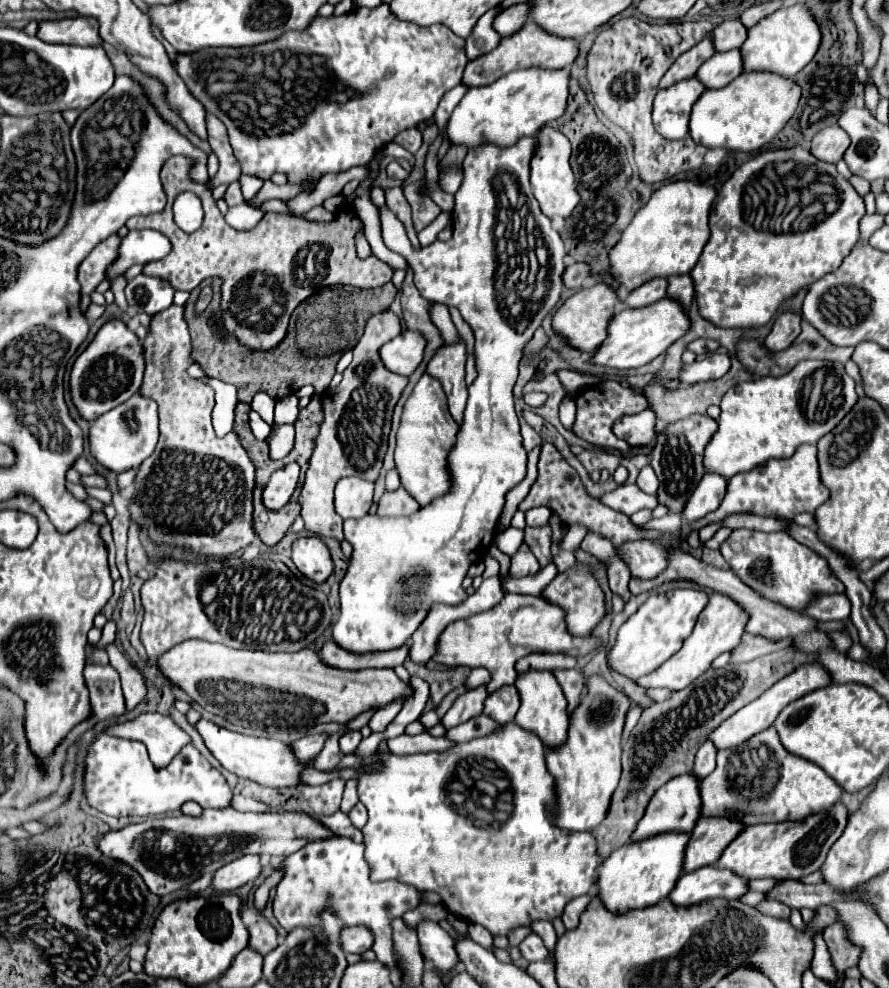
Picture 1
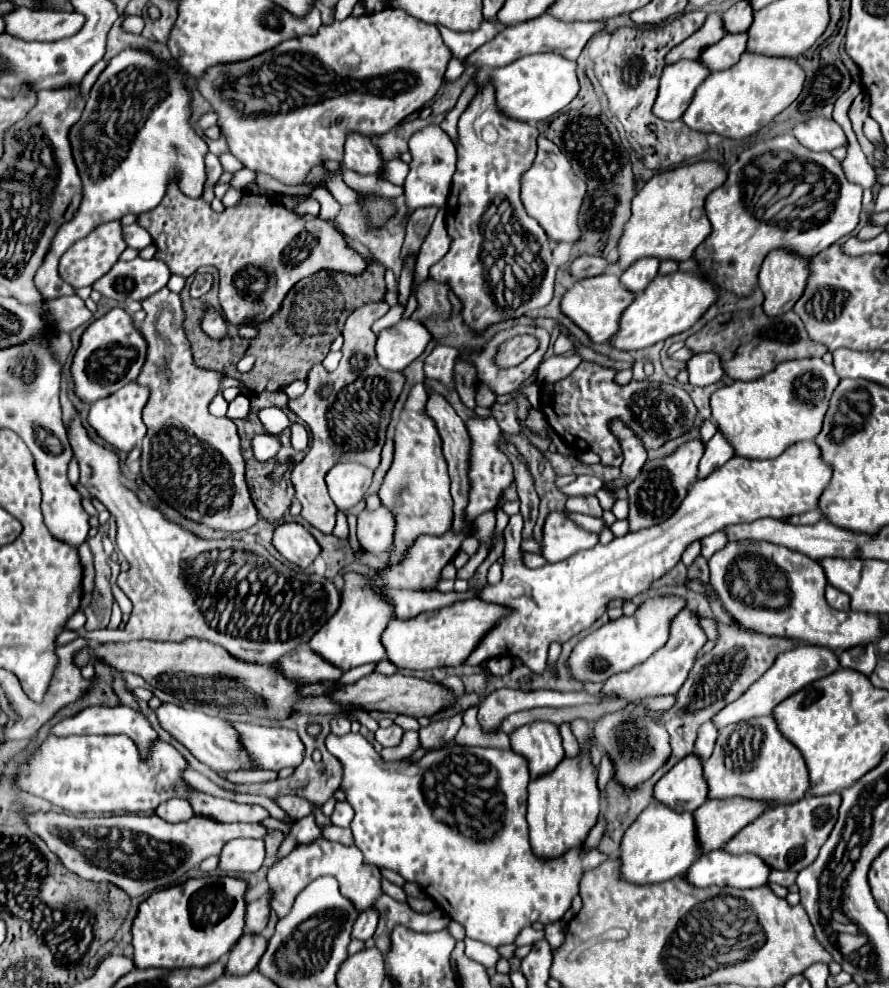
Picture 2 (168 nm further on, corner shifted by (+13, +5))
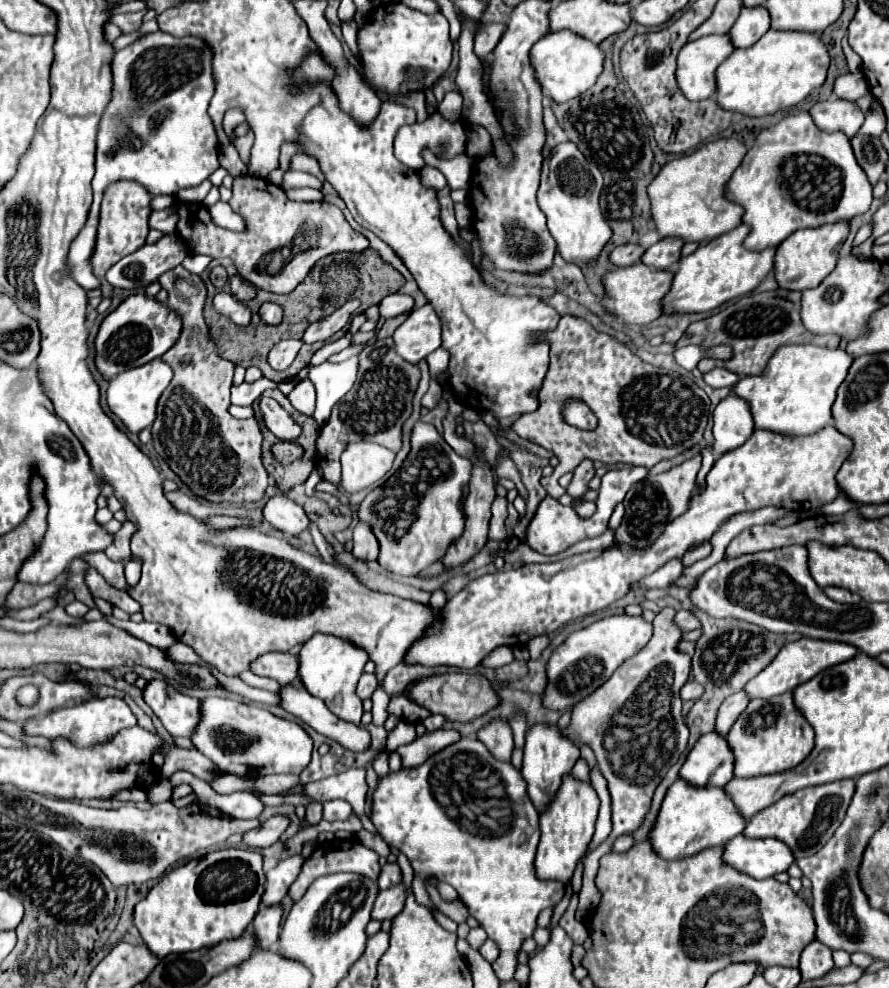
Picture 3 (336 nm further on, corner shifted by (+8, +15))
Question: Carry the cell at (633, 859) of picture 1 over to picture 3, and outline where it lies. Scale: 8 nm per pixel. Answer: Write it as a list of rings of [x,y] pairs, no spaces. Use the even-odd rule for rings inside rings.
[[[679,778],[667,790],[657,822],[649,834],[649,840],[661,858],[677,860],[697,854],[711,846],[727,844],[733,836],[739,836],[743,832],[745,824],[745,818],[741,816],[725,788],[691,786],[687,780]]]

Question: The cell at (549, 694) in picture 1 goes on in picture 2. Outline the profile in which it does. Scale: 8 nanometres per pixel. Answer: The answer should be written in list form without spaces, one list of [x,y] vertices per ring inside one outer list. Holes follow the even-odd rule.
[[[536,720],[516,728],[510,734],[510,744],[514,752],[528,760],[532,778],[554,770],[556,764],[564,758],[558,726],[546,720]]]

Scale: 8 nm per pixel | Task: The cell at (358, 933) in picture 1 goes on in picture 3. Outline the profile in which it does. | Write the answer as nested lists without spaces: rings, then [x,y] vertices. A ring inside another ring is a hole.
[[[403,882],[395,884],[393,888],[381,890],[379,896],[377,896],[371,918],[375,918],[375,920],[391,920],[391,918],[395,918],[401,912],[401,908],[405,906],[405,896],[407,896],[407,886]]]

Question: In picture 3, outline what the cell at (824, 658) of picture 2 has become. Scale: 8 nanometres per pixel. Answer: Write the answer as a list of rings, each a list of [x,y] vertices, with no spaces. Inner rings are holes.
[[[803,636],[797,642],[785,644],[781,648],[781,652],[773,658],[773,662],[745,686],[745,692],[751,698],[769,698],[769,696],[779,696],[783,692],[791,692],[799,684],[803,684],[803,682],[811,680],[813,676],[817,676],[819,672],[823,672],[825,668],[851,660],[855,654],[857,654],[857,648],[853,648],[851,644],[833,644],[833,640],[827,642],[827,640],[813,640],[813,638]]]

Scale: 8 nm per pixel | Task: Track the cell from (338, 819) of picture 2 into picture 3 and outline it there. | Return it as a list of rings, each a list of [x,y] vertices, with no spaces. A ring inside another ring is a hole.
[[[331,800],[331,802],[323,802],[323,820],[347,820],[351,816],[351,806],[345,800]]]

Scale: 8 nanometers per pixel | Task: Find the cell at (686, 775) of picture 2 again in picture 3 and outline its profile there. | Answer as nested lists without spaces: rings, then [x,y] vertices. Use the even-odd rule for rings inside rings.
[[[709,732],[689,752],[681,778],[699,786],[725,786],[733,778],[733,750],[725,736]]]

